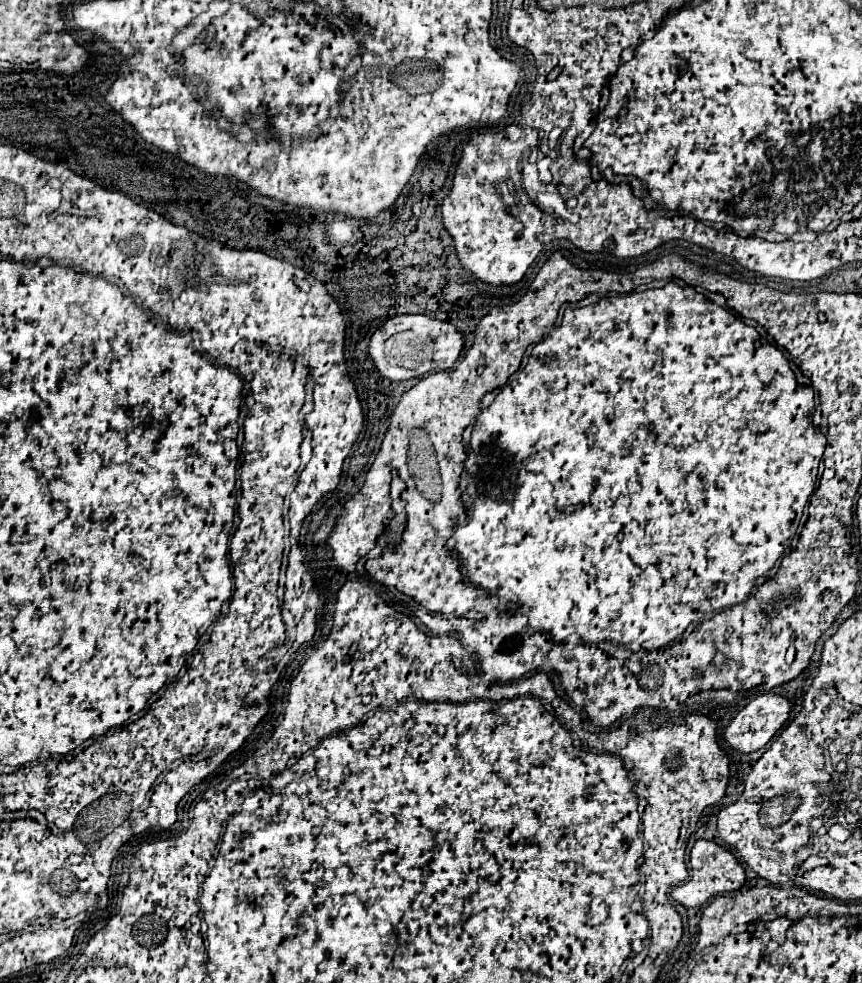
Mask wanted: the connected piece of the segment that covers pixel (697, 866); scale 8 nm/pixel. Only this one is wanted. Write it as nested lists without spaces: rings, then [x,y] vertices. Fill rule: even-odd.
[[[700,839],[700,841],[694,843],[694,847],[690,851],[690,867],[692,869],[690,869],[688,881],[684,881],[682,885],[678,885],[678,887],[672,889],[674,901],[678,901],[686,909],[700,907],[700,905],[704,905],[706,901],[710,901],[712,897],[716,897],[720,893],[738,891],[744,885],[744,881],[746,881],[744,867],[736,859],[736,855],[730,849],[722,847],[722,845],[716,845],[714,841]]]

